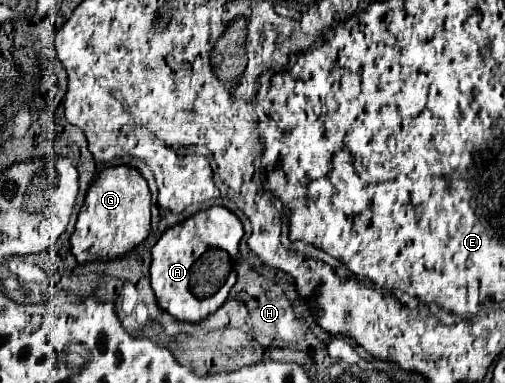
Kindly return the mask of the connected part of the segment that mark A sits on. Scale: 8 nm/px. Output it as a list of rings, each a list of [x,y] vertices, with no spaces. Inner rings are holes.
[[[210,208],[206,212],[198,212],[186,222],[168,228],[152,248],[152,266],[150,266],[152,288],[160,308],[170,312],[176,320],[184,322],[198,322],[208,314],[216,312],[228,298],[230,288],[236,284],[236,264],[232,256],[238,256],[242,236],[244,236],[242,222],[230,210],[222,208],[220,210]]]

